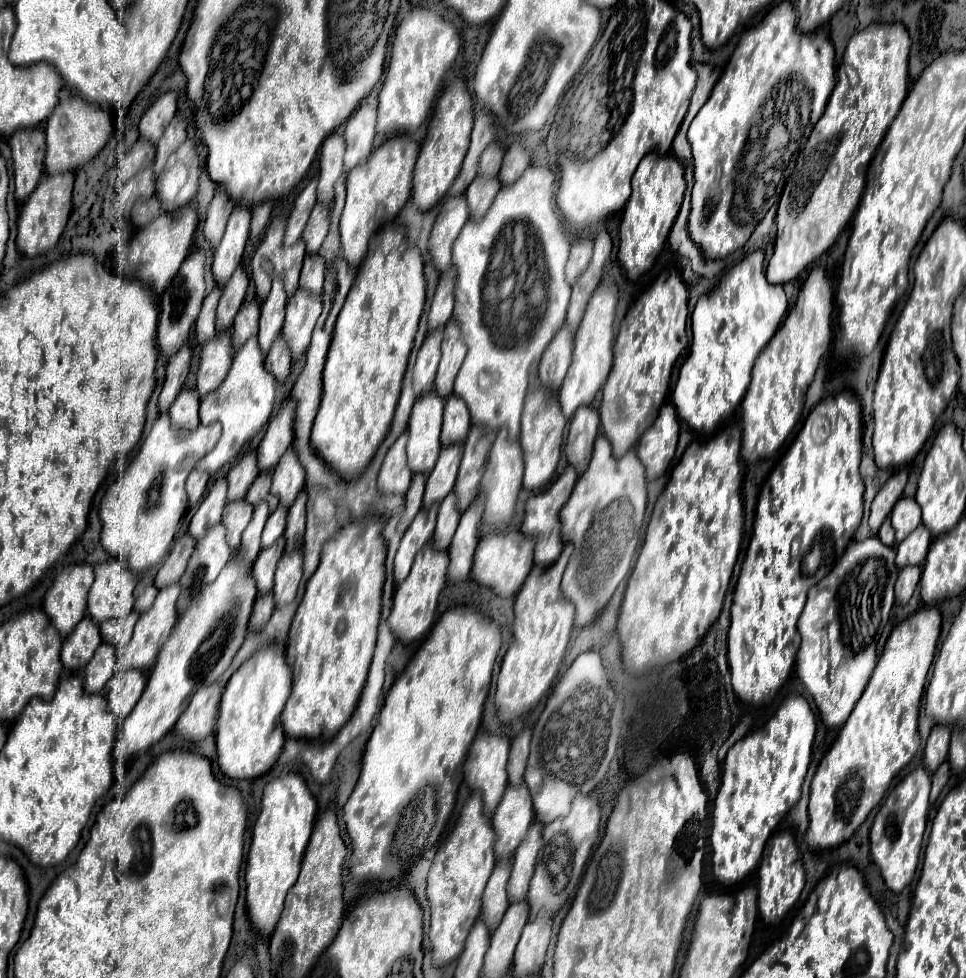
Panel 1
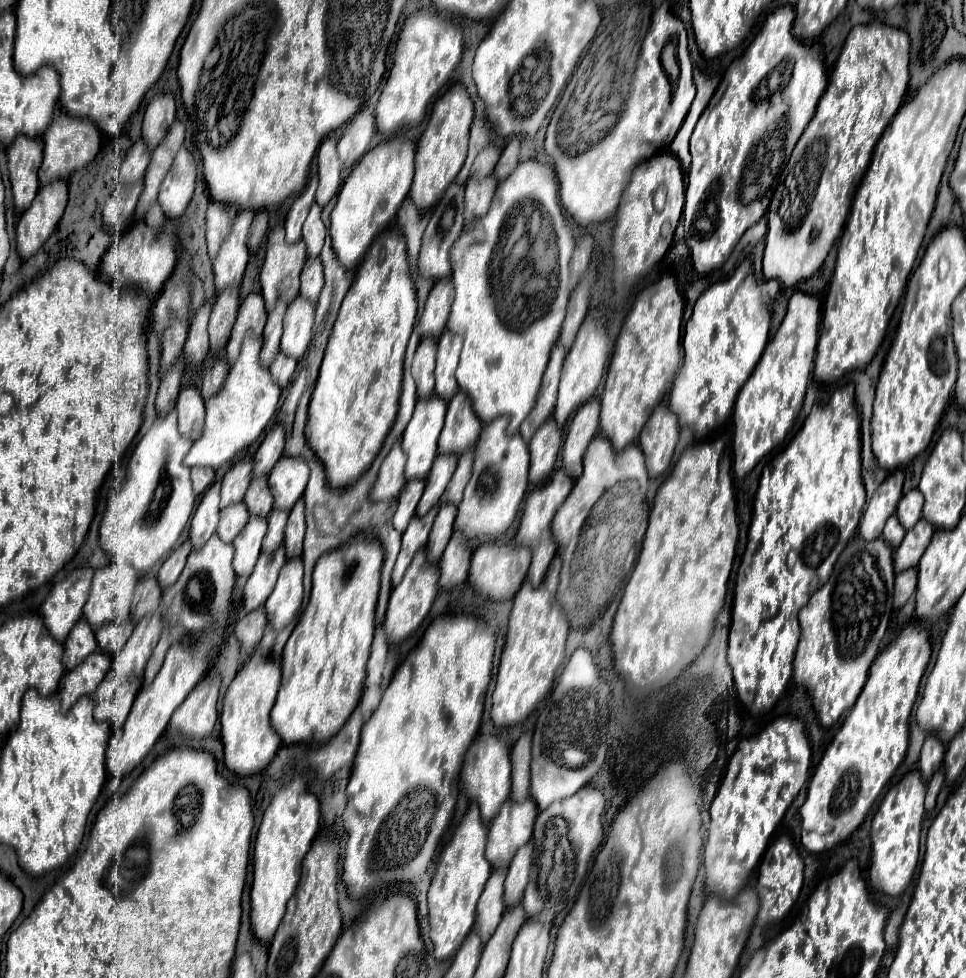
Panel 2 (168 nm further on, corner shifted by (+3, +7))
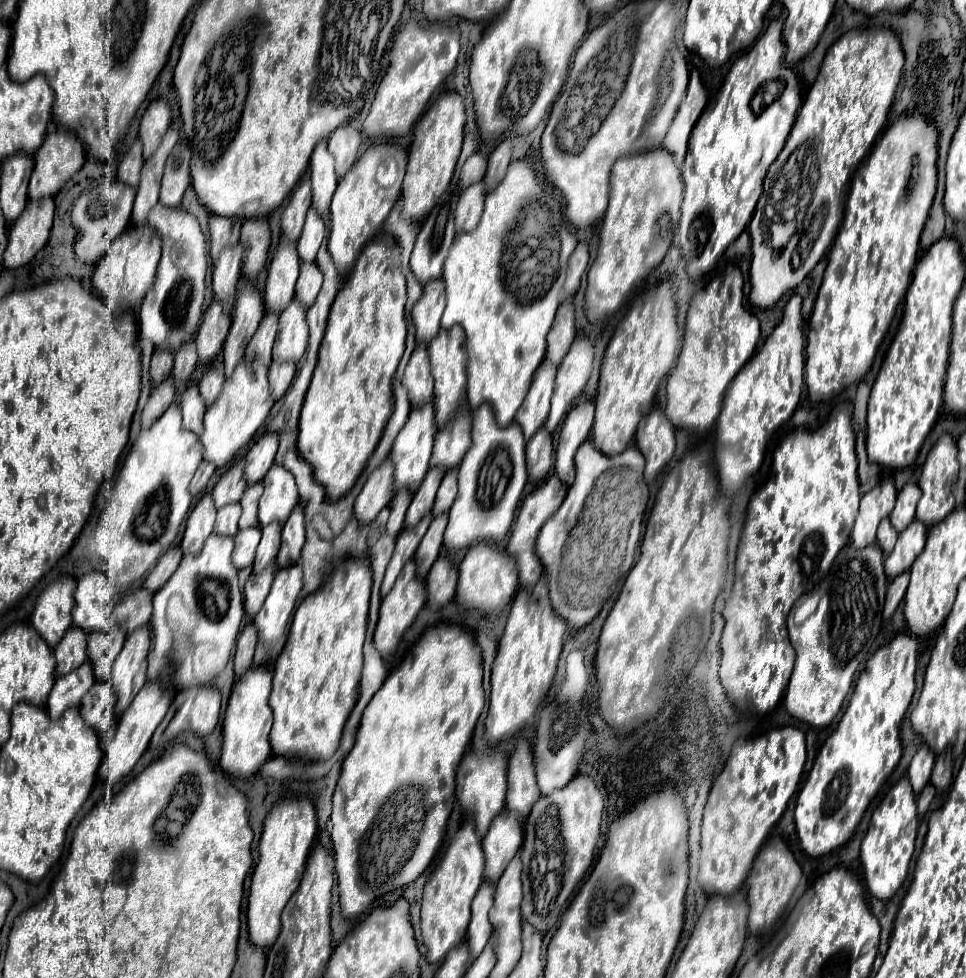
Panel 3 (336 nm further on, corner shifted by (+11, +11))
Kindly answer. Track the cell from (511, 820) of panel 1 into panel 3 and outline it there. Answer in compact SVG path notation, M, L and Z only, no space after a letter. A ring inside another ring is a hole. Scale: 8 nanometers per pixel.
M506 809L498 817L494 817L490 831L482 841L482 849L486 855L484 879L496 883L498 877L504 873L506 865L518 853L522 841L524 841L524 833L518 817L510 815L510 811Z

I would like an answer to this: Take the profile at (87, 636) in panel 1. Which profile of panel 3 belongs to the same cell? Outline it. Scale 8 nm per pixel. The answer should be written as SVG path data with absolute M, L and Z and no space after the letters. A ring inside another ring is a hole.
M70 627L58 647L54 647L54 657L58 677L78 669L86 661L86 633L78 627Z

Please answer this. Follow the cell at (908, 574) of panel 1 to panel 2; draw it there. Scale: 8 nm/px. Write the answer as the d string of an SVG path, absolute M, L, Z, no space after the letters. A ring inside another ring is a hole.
M914 567L896 575L896 583L894 583L894 605L896 607L902 607L908 601L908 597L916 589L916 581L918 581L918 571Z

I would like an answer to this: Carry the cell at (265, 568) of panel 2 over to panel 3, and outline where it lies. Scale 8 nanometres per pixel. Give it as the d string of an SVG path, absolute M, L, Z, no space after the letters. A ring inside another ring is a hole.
M274 565L270 569L264 569L262 573L252 573L250 581L246 581L244 609L246 609L248 617L256 617L256 613L264 605L264 601L266 601L266 597L270 593L272 579L274 579Z

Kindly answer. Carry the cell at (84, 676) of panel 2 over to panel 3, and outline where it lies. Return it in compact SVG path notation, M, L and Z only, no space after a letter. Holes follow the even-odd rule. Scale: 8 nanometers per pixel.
M90 663L80 665L66 677L58 677L54 683L54 689L48 697L46 711L52 721L56 721L66 709L78 707L80 699L86 695L86 691L96 683Z

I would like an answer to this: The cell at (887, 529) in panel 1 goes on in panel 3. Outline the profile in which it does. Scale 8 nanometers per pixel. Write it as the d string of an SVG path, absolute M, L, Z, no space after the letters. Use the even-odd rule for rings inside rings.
M888 519L882 521L882 525L878 527L878 547L882 549L884 557L890 555L890 551L892 551L894 545L896 545L896 539L898 539L898 533L896 533L896 529L890 525L890 521L888 521Z

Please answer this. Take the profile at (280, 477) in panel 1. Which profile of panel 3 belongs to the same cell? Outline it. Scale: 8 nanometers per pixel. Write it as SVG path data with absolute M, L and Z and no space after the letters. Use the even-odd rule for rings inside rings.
M274 465L262 483L264 495L260 497L258 513L260 527L266 527L272 521L284 525L298 503L298 487L294 475L282 465Z

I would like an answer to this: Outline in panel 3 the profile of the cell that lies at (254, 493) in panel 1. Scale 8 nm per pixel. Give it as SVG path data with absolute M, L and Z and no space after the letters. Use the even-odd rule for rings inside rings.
M254 483L254 485L246 487L246 493L244 493L242 501L240 501L240 505L242 505L240 529L258 527L258 501L260 501L262 491L264 491L262 483Z

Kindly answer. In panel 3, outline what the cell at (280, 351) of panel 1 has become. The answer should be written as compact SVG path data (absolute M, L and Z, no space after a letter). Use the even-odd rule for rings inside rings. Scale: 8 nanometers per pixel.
M272 363L270 365L268 379L270 379L270 391L272 391L274 401L278 401L286 393L286 389L290 387L294 371L296 371L296 365L290 365L290 363L282 363L282 365Z

